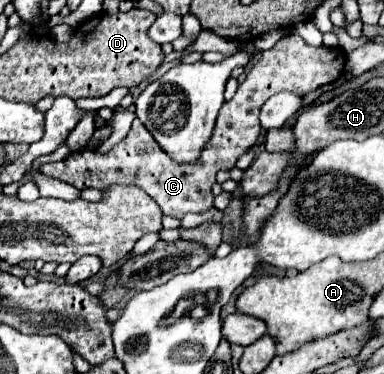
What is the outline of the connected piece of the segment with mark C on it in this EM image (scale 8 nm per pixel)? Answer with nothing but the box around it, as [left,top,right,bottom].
[41,34,347,220]

